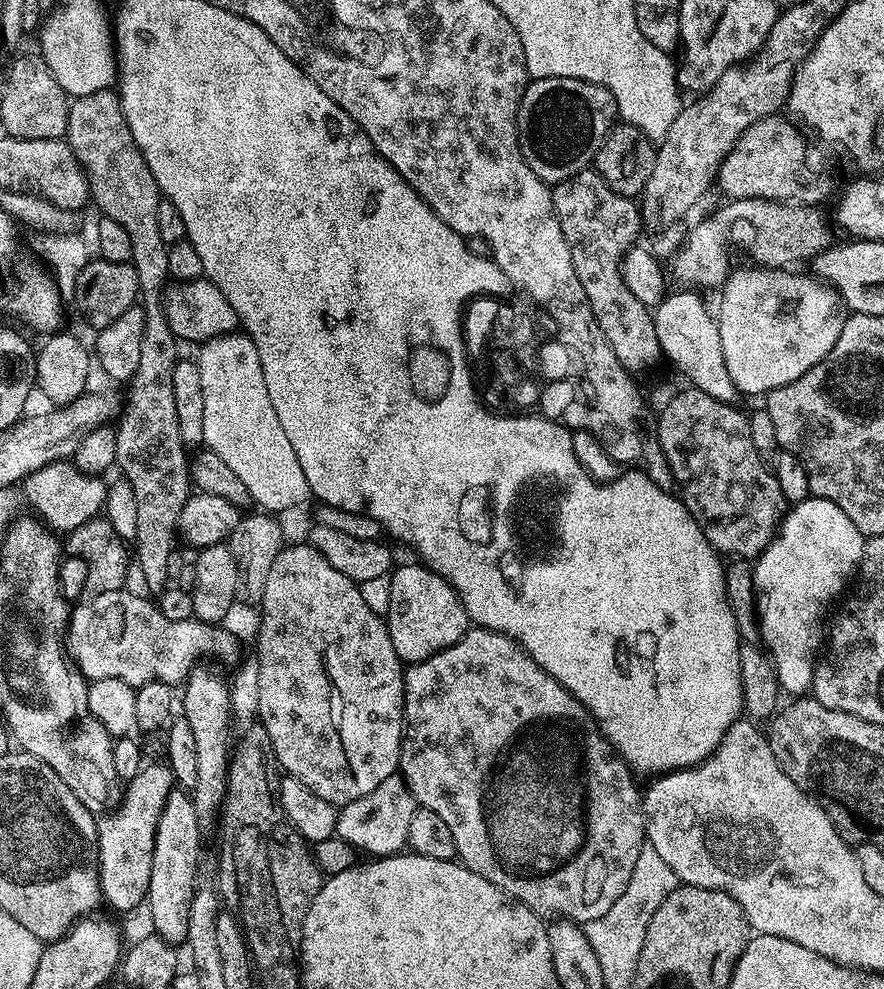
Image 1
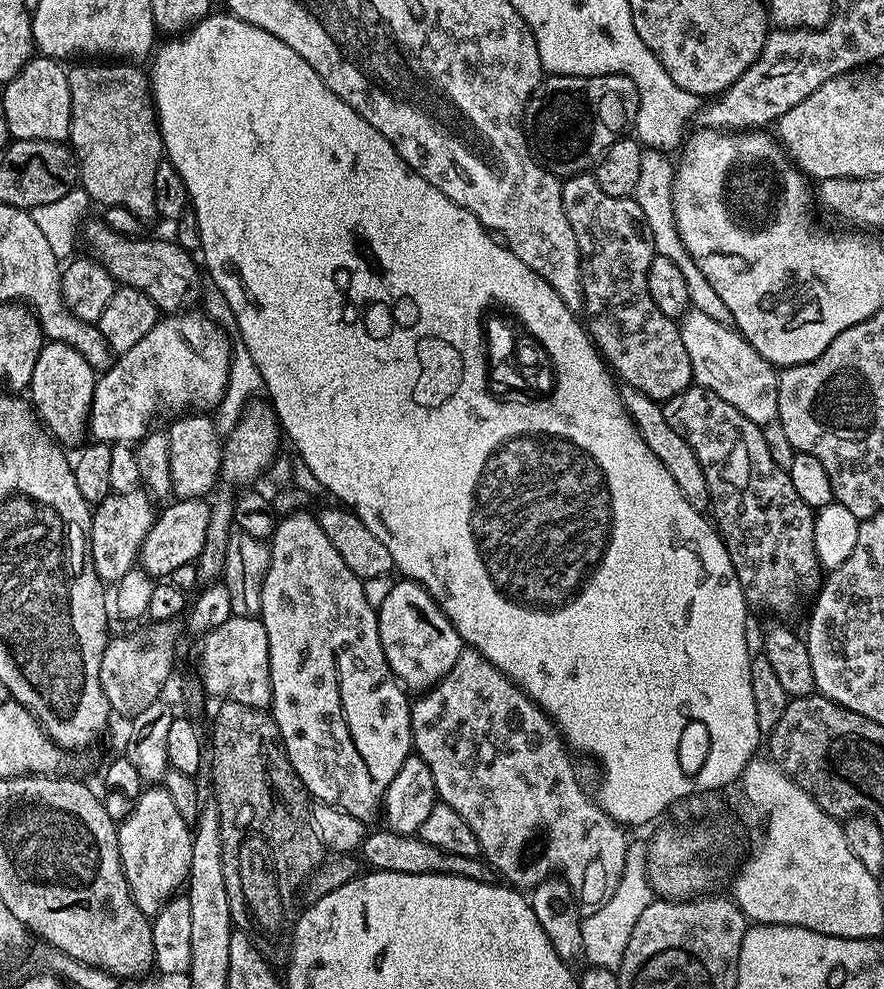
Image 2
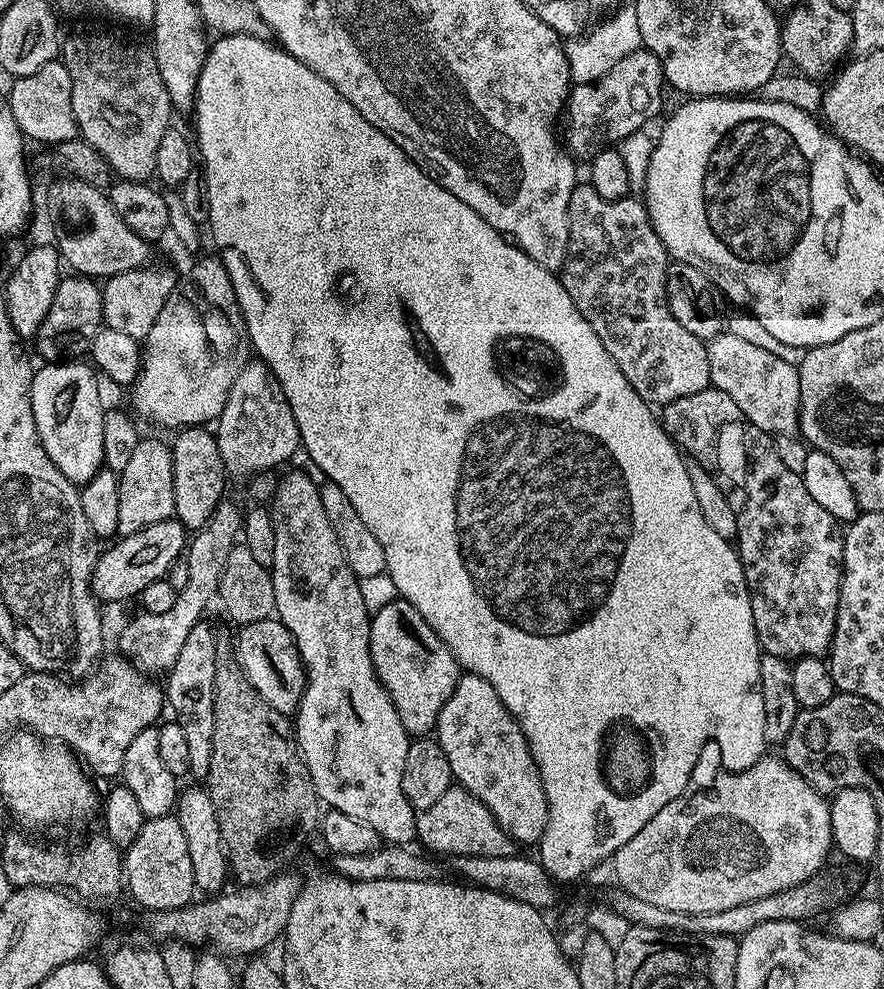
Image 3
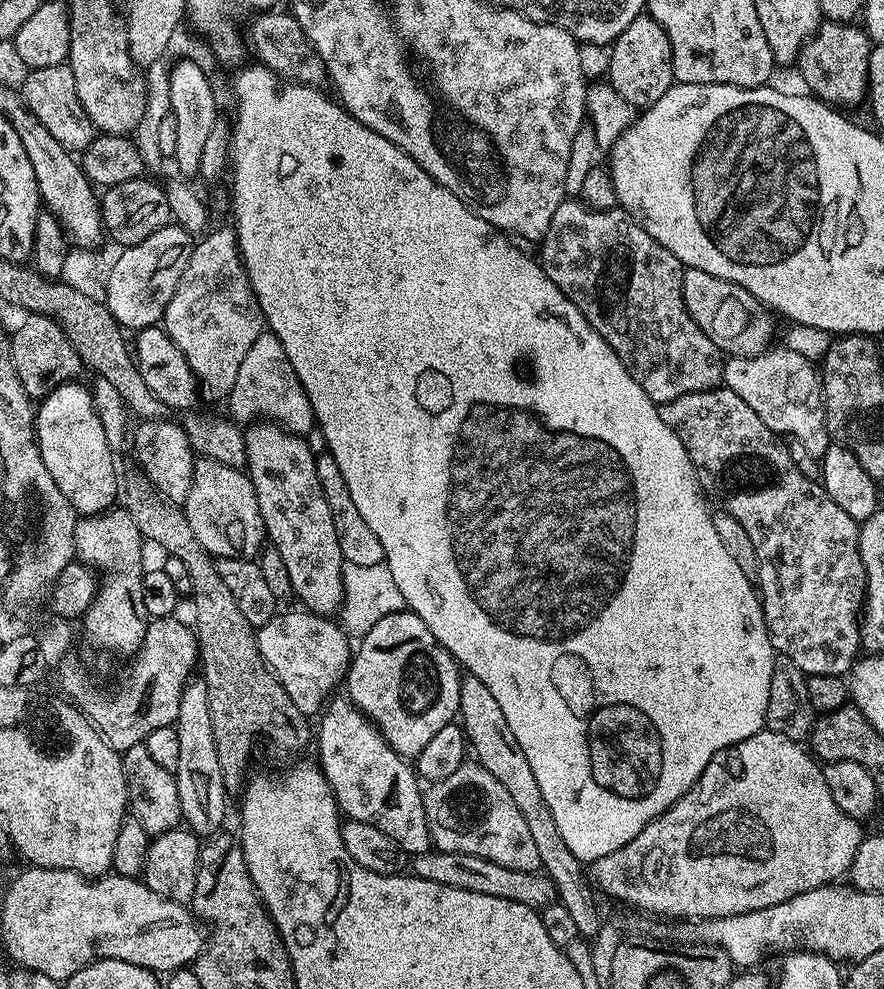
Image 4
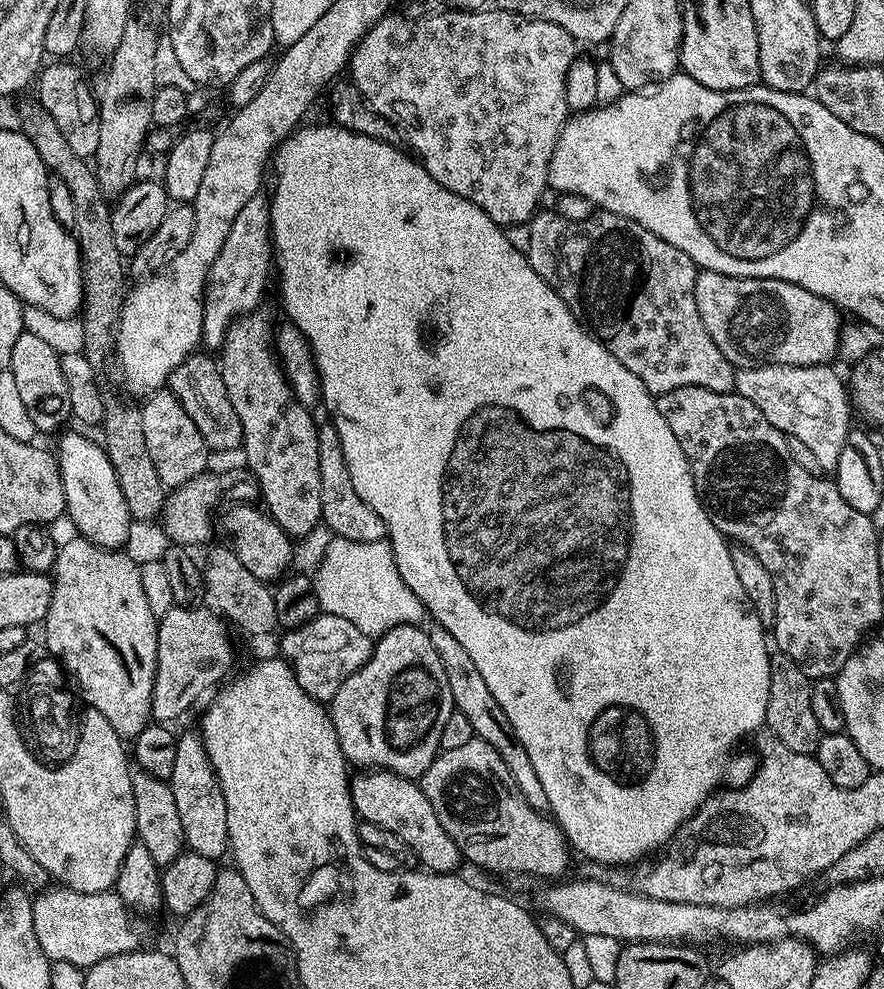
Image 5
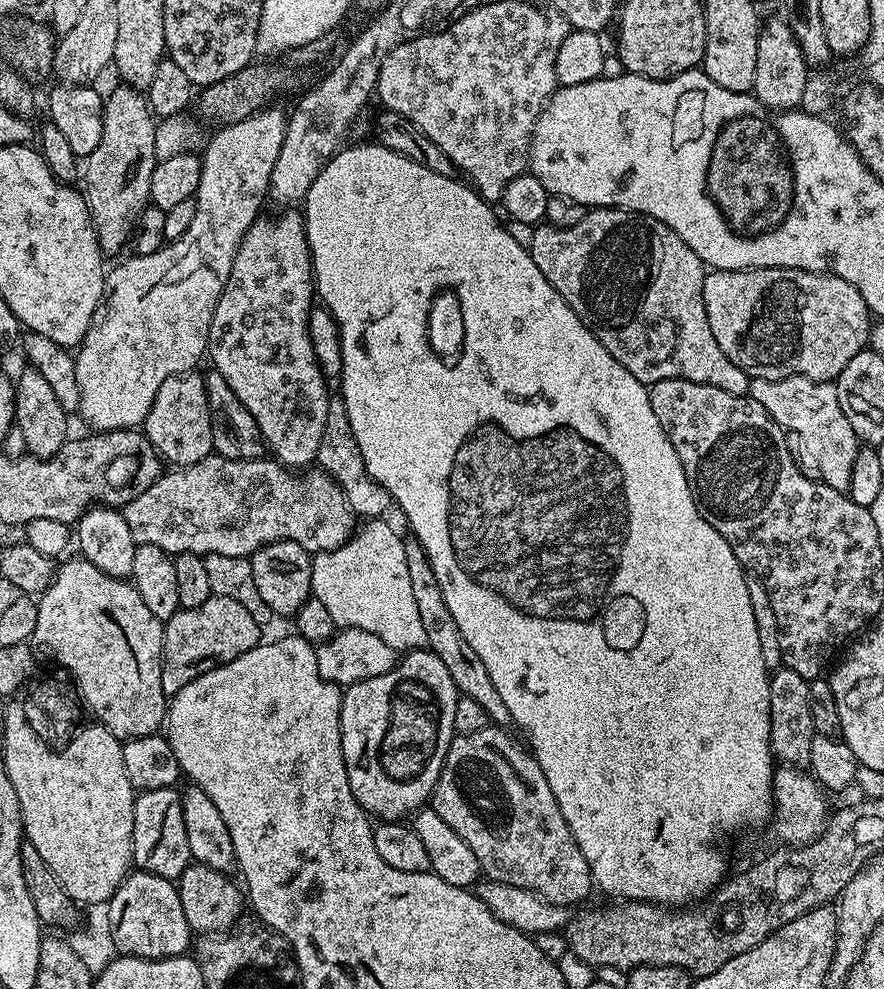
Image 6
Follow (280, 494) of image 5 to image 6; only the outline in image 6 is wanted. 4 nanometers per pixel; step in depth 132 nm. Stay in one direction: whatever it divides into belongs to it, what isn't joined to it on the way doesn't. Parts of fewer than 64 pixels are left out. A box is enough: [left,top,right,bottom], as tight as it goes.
[206,210,330,470]

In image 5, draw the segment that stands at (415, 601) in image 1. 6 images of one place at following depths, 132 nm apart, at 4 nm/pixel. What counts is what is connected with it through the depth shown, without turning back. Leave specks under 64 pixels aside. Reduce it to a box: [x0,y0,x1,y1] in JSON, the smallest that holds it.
[330,624,454,778]

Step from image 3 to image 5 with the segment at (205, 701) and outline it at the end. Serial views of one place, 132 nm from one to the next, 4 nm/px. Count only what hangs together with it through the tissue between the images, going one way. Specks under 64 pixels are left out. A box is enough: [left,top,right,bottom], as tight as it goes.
[170,731,229,862]

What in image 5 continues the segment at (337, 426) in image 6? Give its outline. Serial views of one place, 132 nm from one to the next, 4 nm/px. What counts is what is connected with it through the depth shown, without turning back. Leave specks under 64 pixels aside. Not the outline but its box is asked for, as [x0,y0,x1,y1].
[318,422,388,542]

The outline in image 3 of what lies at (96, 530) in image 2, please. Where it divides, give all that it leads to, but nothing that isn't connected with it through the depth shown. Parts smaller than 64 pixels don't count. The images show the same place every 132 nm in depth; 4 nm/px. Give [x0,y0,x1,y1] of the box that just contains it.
[116,438,174,536]

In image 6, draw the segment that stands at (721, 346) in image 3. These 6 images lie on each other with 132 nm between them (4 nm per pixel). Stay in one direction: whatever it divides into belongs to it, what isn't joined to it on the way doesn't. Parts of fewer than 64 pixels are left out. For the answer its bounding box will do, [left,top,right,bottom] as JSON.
[750,376,862,492]

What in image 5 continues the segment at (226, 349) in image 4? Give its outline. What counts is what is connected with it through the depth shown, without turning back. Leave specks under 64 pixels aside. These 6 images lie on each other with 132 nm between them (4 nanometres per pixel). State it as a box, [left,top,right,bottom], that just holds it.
[203,194,273,349]

